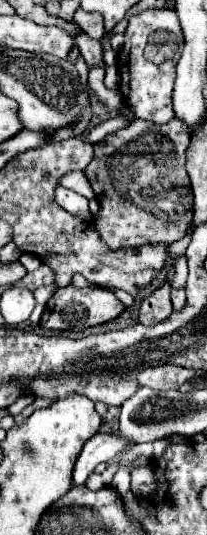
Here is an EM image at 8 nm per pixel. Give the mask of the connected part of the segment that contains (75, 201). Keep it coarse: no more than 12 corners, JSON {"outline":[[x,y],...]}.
{"outline":[[57,185],[55,199],[71,215],[87,217],[89,201]]}

